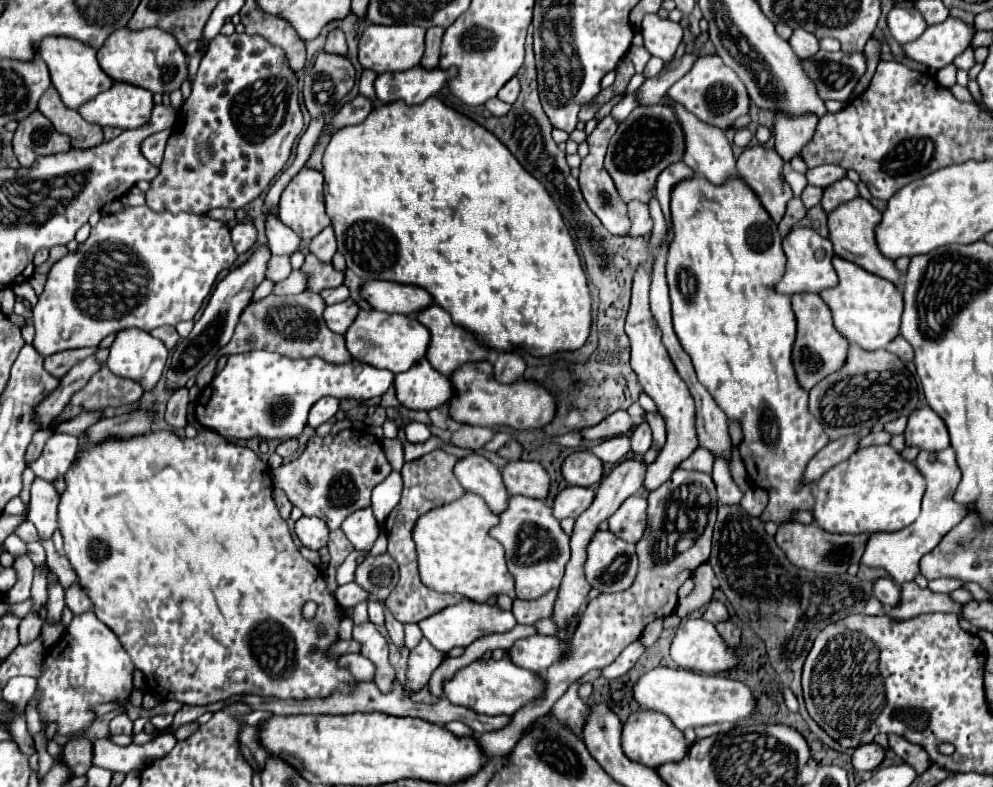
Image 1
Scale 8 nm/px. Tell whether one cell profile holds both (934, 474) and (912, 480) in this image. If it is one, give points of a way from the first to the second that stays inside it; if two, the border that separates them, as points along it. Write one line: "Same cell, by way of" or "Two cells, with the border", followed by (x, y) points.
Two cells, with the border (893, 531), (900, 531), (912, 525), (920, 515), (926, 483), (923, 475), (921, 475), (921, 472), (915, 467), (913, 462)

